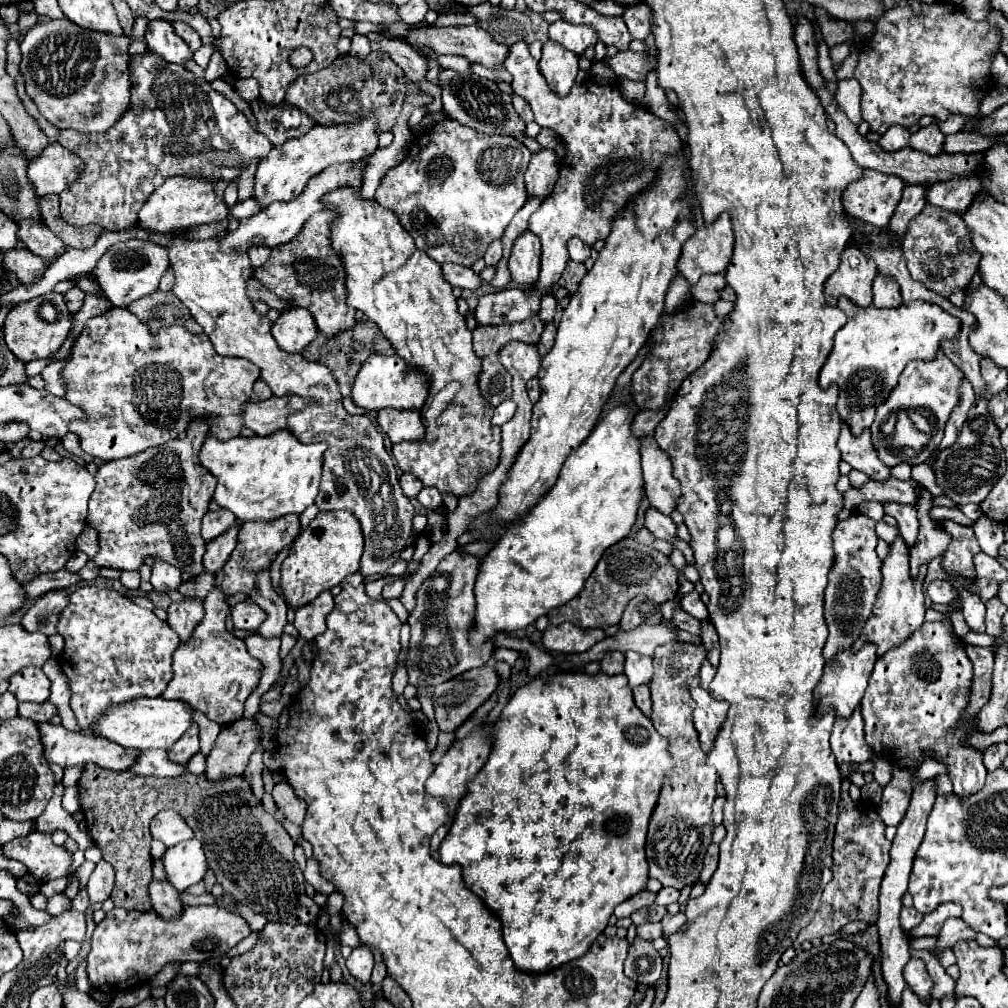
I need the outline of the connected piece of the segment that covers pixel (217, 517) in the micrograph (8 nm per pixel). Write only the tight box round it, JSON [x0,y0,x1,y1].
[201,510,237,542]

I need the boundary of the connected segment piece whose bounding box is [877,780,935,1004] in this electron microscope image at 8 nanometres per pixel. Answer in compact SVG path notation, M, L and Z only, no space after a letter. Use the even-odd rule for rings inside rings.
M927 780L923 784L919 784L913 790L911 796L911 804L907 808L905 818L901 820L901 824L897 826L897 836L893 838L893 846L891 846L891 864L883 876L883 884L881 884L881 892L879 892L879 920L877 920L877 928L879 928L879 942L881 942L881 968L883 968L883 978L889 986L889 1000L891 1004L897 1004L901 998L901 992L905 988L905 980L903 980L903 968L909 962L909 946L907 946L907 936L899 924L899 912L901 912L901 896L907 892L907 880L911 874L911 864L915 858L915 852L923 840L925 834L925 822L929 816L929 810L933 808L933 798L935 798L935 784L933 780Z

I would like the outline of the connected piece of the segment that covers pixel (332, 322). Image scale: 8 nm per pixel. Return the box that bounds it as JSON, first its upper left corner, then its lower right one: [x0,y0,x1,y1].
[253,210,355,336]

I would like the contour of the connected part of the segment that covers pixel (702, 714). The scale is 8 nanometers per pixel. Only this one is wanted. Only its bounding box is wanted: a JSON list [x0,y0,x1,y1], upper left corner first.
[691,676,727,752]

